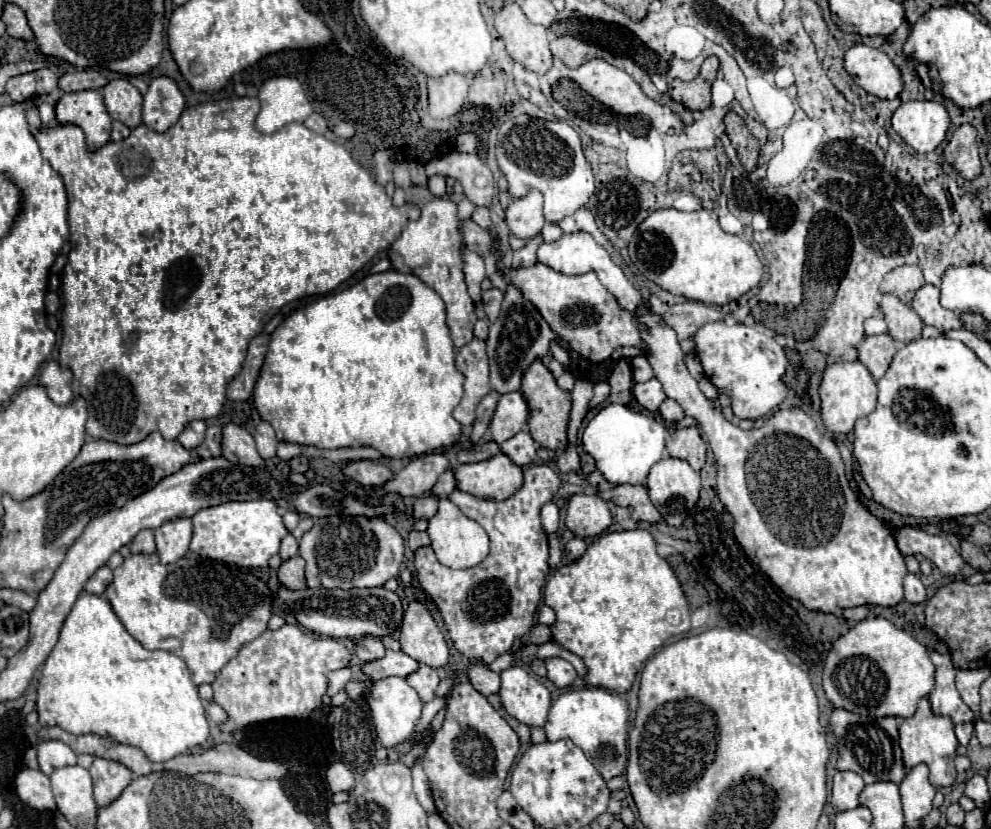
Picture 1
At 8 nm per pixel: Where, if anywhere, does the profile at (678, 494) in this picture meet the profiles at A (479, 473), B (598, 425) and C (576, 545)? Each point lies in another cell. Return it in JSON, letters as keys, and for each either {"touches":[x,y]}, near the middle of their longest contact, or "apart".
{"A":"apart","B":{"touches":[651,467]},"C":"apart"}

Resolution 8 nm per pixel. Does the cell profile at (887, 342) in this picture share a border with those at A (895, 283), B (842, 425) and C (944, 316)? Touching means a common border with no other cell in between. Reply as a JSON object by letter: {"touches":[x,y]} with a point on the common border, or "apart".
{"A":"apart","B":{"touches":[867,368]},"C":"apart"}

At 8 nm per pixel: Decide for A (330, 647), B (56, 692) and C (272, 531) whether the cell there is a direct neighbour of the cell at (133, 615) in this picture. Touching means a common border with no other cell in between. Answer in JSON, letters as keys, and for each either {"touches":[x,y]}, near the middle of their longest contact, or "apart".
{"A":{"touches":[238,652]},"B":{"touches":[144,646]},"C":{"touches":[218,560]}}

